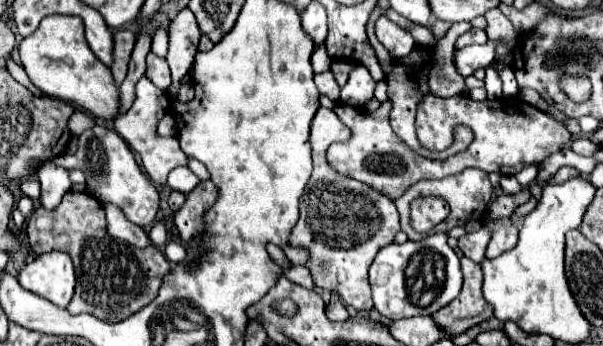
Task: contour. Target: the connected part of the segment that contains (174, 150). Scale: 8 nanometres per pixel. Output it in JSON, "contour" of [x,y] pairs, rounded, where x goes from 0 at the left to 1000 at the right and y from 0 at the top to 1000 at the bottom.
{"contour":[[[235,220],[229,231],[229,243],[226,243],[226,289],[222,289],[219,312],[189,353],[192,382],[212,410],[212,422],[219,434],[226,434],[232,445],[242,503],[252,514],[255,532],[265,532],[265,538],[275,532],[275,514],[279,514],[282,491],[312,474],[312,451],[299,434],[299,416],[295,416],[295,405],[289,393],[282,393],[282,399],[255,393],[262,347],[279,318],[282,318],[282,283],[279,283],[279,272],[272,260],[262,260],[242,220]]]}

